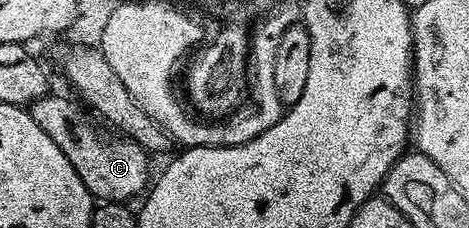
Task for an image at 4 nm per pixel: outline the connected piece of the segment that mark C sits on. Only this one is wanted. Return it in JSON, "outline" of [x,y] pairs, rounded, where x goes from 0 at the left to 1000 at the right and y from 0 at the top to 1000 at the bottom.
{"outline":[[[117,404],[66,452],[62,496],[79,561],[87,561],[87,579],[139,667],[147,719],[156,719],[156,754],[173,772],[173,807],[181,807],[196,873],[271,895],[281,882],[277,868],[294,873],[316,829],[326,781],[324,697],[281,605],[235,605],[217,588],[147,434]]]}

